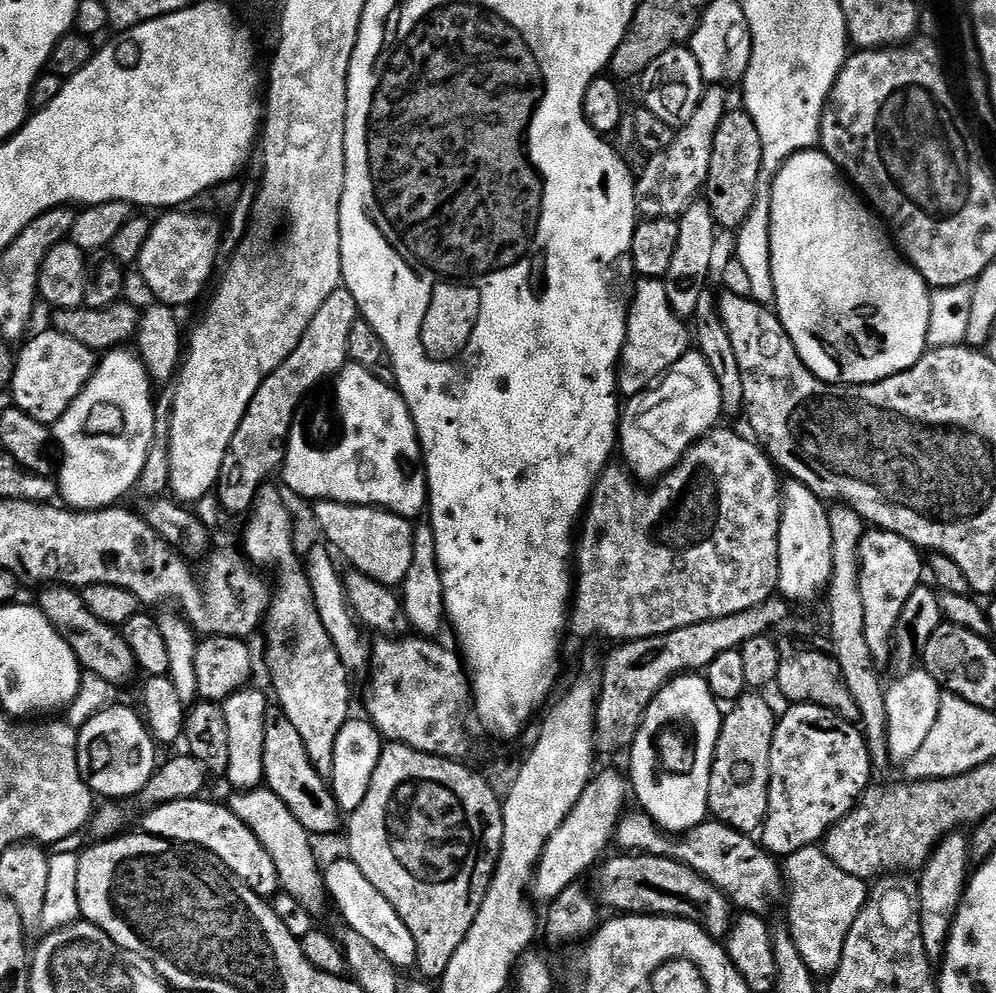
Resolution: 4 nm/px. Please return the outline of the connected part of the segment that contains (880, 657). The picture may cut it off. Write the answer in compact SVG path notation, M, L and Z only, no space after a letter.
M873 527L865 531L860 543L860 585L862 586L862 606L866 609L866 642L870 645L877 665L884 666L887 660L889 663L893 659L896 623L900 620L902 606L906 606L910 594L914 594L914 590L925 579L926 560L920 556L923 556L921 549L915 544L884 528Z

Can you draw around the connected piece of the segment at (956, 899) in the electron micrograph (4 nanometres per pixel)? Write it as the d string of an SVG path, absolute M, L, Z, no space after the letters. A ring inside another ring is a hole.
M960 830L950 833L932 852L932 857L928 859L928 863L924 865L918 876L922 936L926 950L933 958L943 957L947 949L948 936L952 933L952 921L970 879L974 853L971 839L967 835L964 837L964 834Z

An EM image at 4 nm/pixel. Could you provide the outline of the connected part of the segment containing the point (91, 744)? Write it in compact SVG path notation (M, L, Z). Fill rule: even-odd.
M108 707L94 714L78 729L78 766L88 789L100 798L112 802L127 801L127 796L139 797L158 767L158 745L148 731L141 713L132 708Z

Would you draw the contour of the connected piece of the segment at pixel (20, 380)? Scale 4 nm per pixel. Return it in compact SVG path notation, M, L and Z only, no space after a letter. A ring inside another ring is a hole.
M55 330L47 331L38 333L36 337L33 335L15 357L10 393L12 392L11 403L15 407L30 414L30 418L39 424L55 426L62 414L66 414L74 398L78 398L78 394L87 386L92 373L96 371L98 356L82 342L66 338L66 334Z

